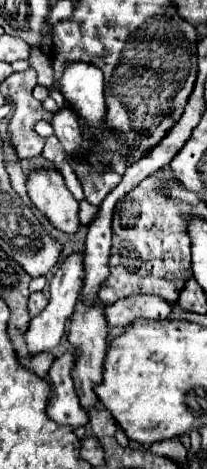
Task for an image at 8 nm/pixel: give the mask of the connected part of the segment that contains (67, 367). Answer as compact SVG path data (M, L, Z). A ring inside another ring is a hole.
M68 351L64 357L58 357L50 371L48 371L48 381L50 381L50 399L46 405L46 413L52 421L68 427L80 427L88 423L88 415L82 409L70 371L74 365L76 353Z

